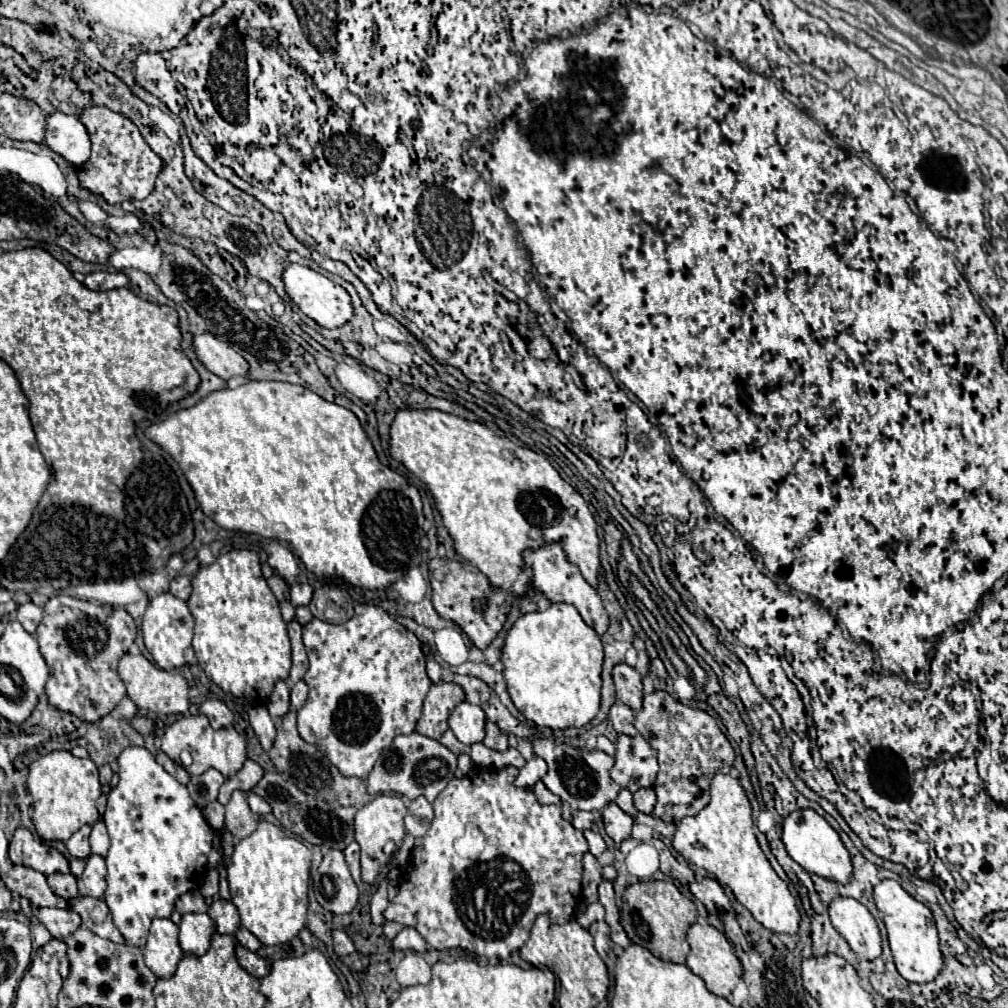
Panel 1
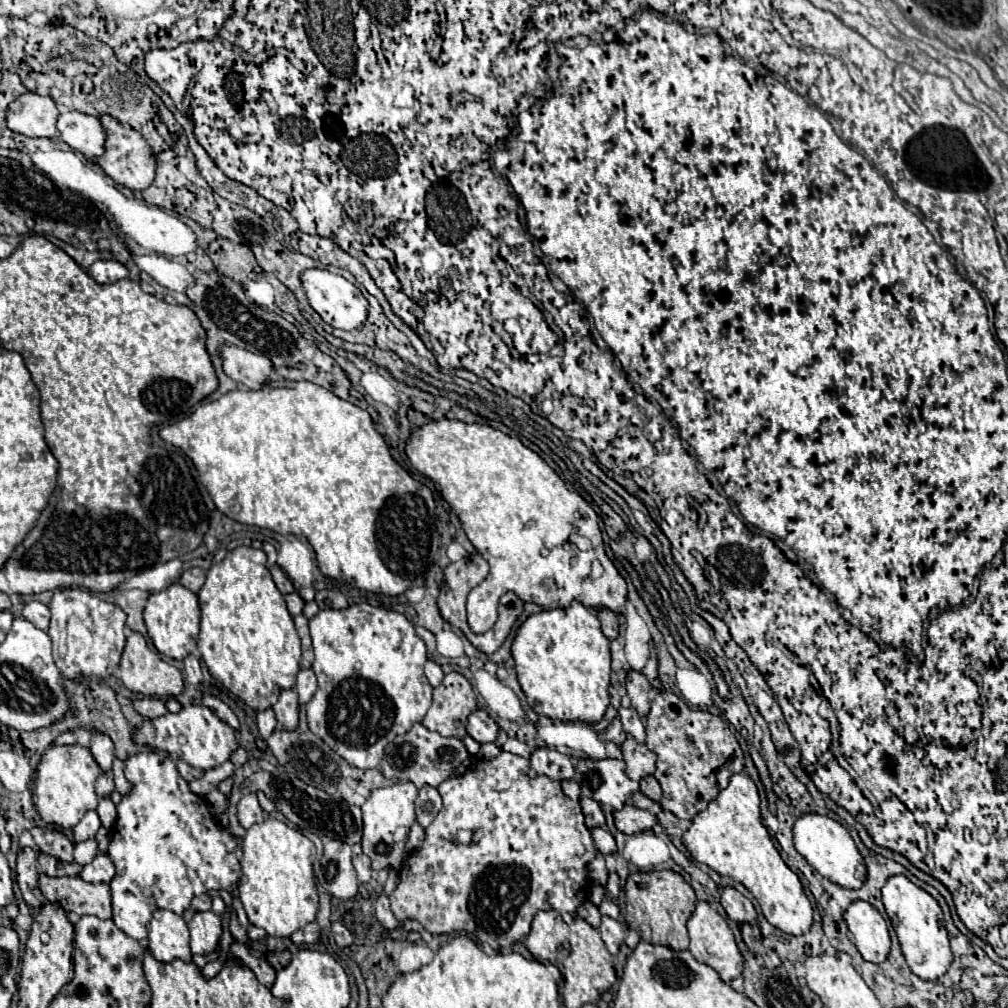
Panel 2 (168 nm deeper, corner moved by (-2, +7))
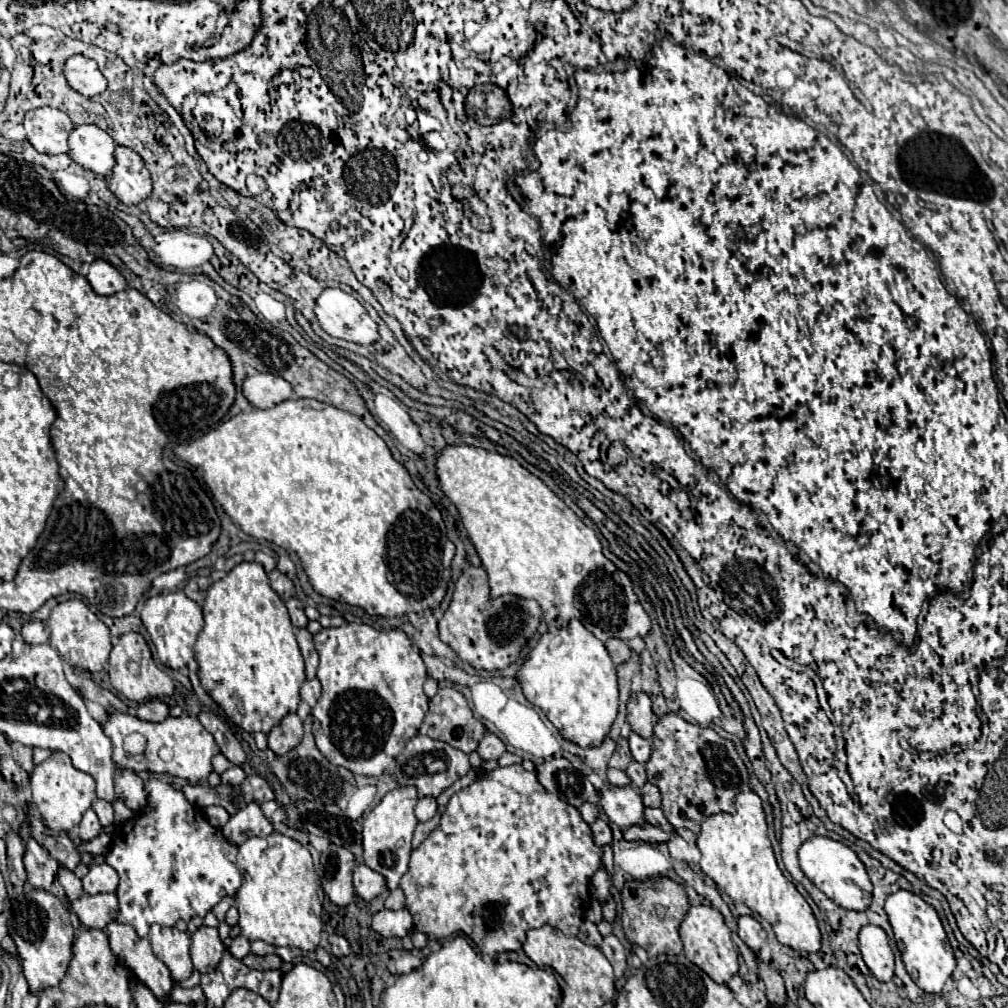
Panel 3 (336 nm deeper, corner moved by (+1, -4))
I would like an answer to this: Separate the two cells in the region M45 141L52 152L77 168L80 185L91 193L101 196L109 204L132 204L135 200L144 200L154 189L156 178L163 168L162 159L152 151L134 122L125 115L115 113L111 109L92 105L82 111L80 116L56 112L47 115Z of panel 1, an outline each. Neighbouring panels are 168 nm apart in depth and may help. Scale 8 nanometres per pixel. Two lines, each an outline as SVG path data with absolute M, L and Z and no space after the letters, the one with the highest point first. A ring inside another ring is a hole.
M92 105L82 111L79 116L80 121L84 123L91 140L91 155L86 163L77 168L80 185L91 193L101 196L104 202L109 204L132 204L135 200L144 200L154 189L156 178L163 168L162 159L152 151L146 143L144 137L136 128L134 122L125 115L115 113L111 109Z
M56 112L47 115L45 141L52 152L78 168L91 155L91 140L88 130L79 116Z

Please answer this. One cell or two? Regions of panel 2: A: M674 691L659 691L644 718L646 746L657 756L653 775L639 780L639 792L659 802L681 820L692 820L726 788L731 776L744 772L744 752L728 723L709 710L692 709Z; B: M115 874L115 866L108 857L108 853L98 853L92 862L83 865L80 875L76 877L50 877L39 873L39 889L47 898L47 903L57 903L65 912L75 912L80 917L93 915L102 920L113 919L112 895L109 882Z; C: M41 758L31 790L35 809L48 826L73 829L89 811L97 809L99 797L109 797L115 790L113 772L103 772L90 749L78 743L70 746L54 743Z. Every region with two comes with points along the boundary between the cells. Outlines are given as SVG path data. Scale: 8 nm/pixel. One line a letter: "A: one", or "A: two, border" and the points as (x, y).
A: two, border (653, 774), (661, 789), (660, 801)
B: two, border (79, 877), (91, 883), (105, 882), (108, 884)
C: two, border (102, 772), (96, 777), (94, 782), (94, 789), (98, 797)

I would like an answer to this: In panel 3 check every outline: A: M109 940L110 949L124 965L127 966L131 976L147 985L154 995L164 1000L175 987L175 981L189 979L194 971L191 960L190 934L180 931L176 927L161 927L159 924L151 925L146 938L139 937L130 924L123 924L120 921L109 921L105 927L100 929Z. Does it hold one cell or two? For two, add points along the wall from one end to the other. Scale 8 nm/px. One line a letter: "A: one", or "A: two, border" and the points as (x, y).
A: two, border (147, 937), (152, 953), (166, 967), (174, 981)

